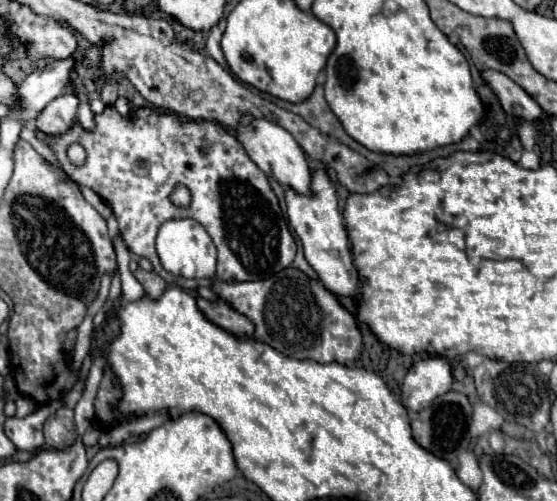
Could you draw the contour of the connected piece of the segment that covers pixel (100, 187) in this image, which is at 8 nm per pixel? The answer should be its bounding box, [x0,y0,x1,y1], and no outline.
[35,107,295,291]

